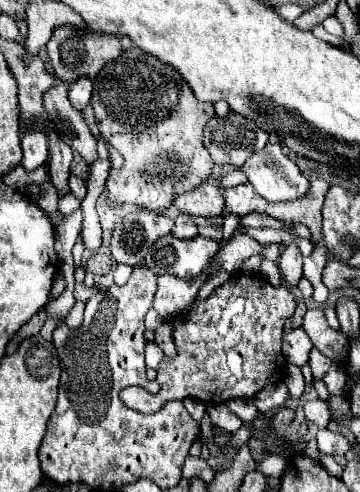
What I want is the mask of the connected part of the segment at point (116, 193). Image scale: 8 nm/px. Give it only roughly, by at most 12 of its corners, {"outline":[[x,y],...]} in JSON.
{"outline":[[131,47],[93,79],[91,107],[123,155],[111,207],[165,209],[207,183],[197,101]]}

